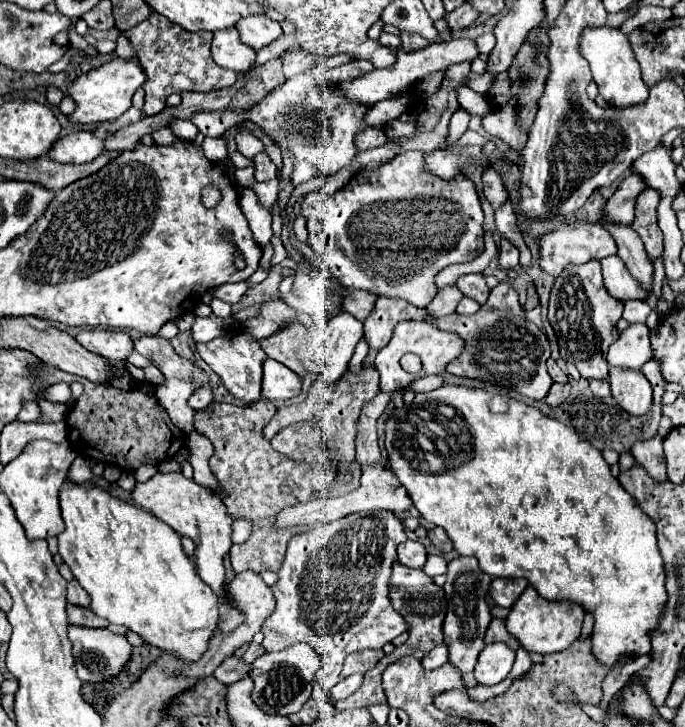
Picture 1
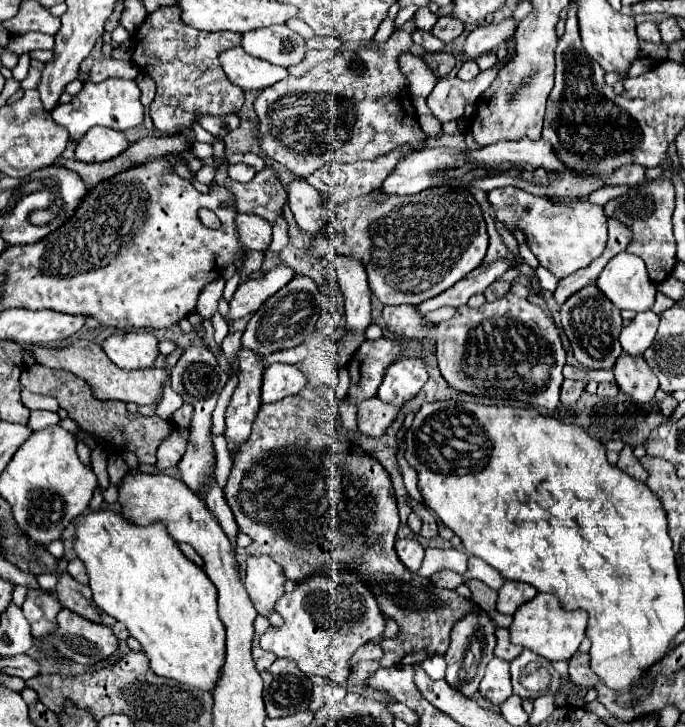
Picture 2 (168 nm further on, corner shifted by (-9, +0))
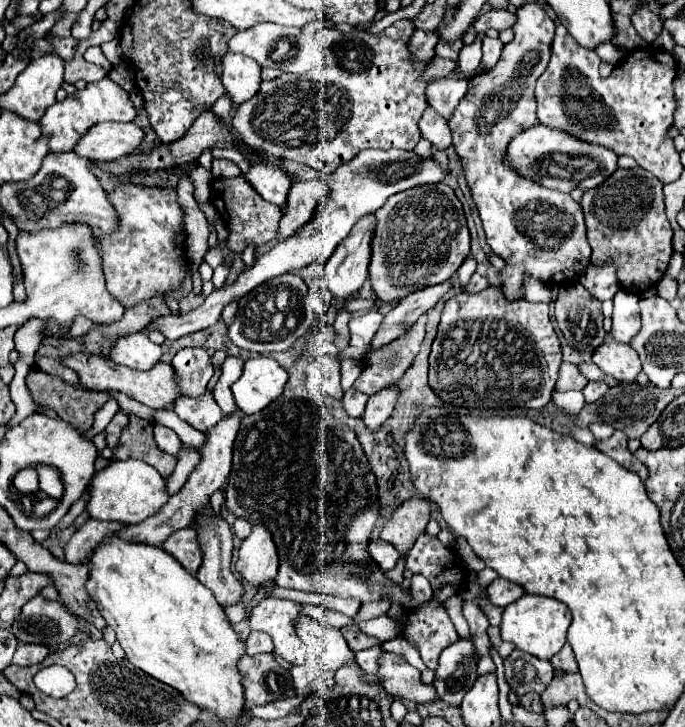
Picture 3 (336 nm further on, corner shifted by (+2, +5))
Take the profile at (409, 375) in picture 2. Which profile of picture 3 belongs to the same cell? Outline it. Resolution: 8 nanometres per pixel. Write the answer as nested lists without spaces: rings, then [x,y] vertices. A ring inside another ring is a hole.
[[[393,387],[393,389],[385,389],[381,393],[375,393],[369,397],[367,401],[367,407],[365,407],[365,413],[363,413],[363,423],[369,431],[377,431],[389,417],[391,417],[391,411],[395,407],[399,399],[399,389]]]

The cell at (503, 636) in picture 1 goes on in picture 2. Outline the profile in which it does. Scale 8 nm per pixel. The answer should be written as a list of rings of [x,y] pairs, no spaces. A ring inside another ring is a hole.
[[[498,628],[498,630],[496,630],[496,640],[498,640],[498,644],[496,644],[494,654],[496,654],[498,658],[504,658],[504,660],[510,662],[510,660],[514,660],[514,658],[522,652],[520,646],[516,646],[516,644],[510,642],[508,628]]]

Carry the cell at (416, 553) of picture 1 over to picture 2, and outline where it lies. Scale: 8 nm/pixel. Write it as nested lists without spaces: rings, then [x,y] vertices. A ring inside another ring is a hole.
[[[414,538],[396,540],[396,552],[408,570],[412,570],[412,572],[420,570],[422,560],[424,560],[424,546],[418,540],[414,540]]]

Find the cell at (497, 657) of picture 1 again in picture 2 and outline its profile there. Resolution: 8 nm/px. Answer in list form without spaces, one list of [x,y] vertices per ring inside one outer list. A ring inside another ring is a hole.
[[[494,656],[486,668],[486,674],[480,682],[480,694],[490,700],[490,704],[498,706],[512,694],[510,684],[510,662]]]

